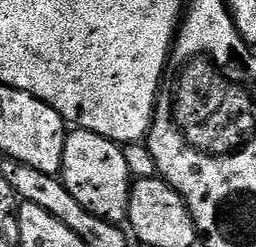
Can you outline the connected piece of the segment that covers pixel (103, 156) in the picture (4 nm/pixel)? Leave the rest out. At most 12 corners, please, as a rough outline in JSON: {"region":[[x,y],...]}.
{"region":[[67,132],[60,179],[96,215],[122,223],[132,176],[123,146]]}

